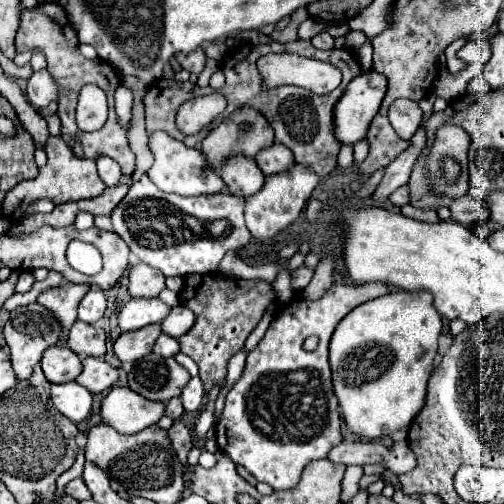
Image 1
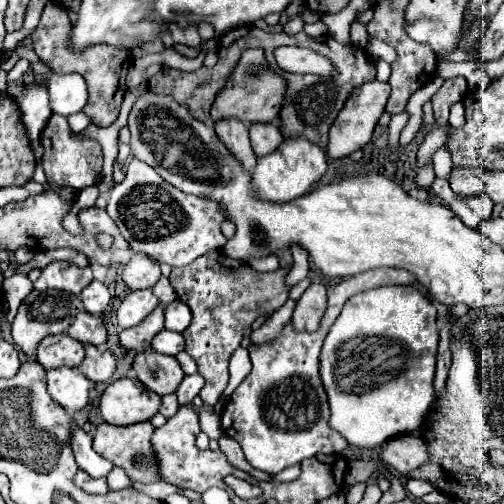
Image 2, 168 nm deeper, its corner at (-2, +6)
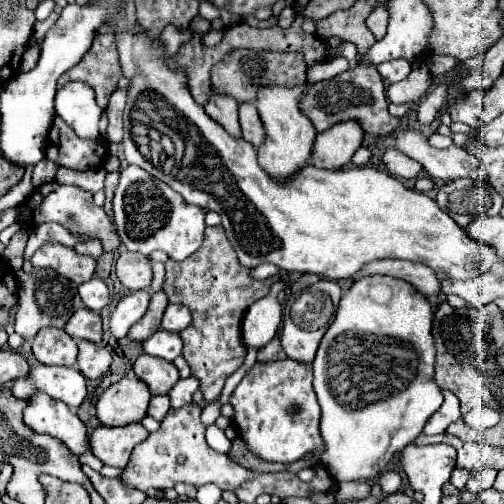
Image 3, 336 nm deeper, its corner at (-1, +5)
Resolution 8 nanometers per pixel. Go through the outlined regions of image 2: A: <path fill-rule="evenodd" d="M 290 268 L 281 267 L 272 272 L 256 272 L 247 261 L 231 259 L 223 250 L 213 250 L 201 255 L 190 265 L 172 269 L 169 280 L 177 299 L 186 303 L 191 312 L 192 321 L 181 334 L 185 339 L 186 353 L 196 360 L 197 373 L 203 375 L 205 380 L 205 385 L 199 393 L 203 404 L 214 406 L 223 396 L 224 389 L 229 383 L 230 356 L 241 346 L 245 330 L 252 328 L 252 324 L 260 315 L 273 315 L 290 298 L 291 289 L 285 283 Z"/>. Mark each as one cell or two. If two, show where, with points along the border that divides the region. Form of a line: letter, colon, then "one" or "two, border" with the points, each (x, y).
A: one

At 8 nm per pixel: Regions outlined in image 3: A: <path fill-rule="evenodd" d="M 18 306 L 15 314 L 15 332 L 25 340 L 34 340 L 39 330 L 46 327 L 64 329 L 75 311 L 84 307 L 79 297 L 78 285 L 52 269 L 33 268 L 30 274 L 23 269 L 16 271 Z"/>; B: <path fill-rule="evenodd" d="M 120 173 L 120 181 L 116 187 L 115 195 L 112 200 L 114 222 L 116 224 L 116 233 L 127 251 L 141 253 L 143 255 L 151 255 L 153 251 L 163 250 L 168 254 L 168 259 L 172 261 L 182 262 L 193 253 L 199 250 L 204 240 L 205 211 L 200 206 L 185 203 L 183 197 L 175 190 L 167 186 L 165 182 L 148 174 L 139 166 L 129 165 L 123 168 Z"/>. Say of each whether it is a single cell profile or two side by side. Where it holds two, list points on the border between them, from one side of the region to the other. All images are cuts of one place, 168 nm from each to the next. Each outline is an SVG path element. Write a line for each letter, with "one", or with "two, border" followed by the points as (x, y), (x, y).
A: one
B: one

